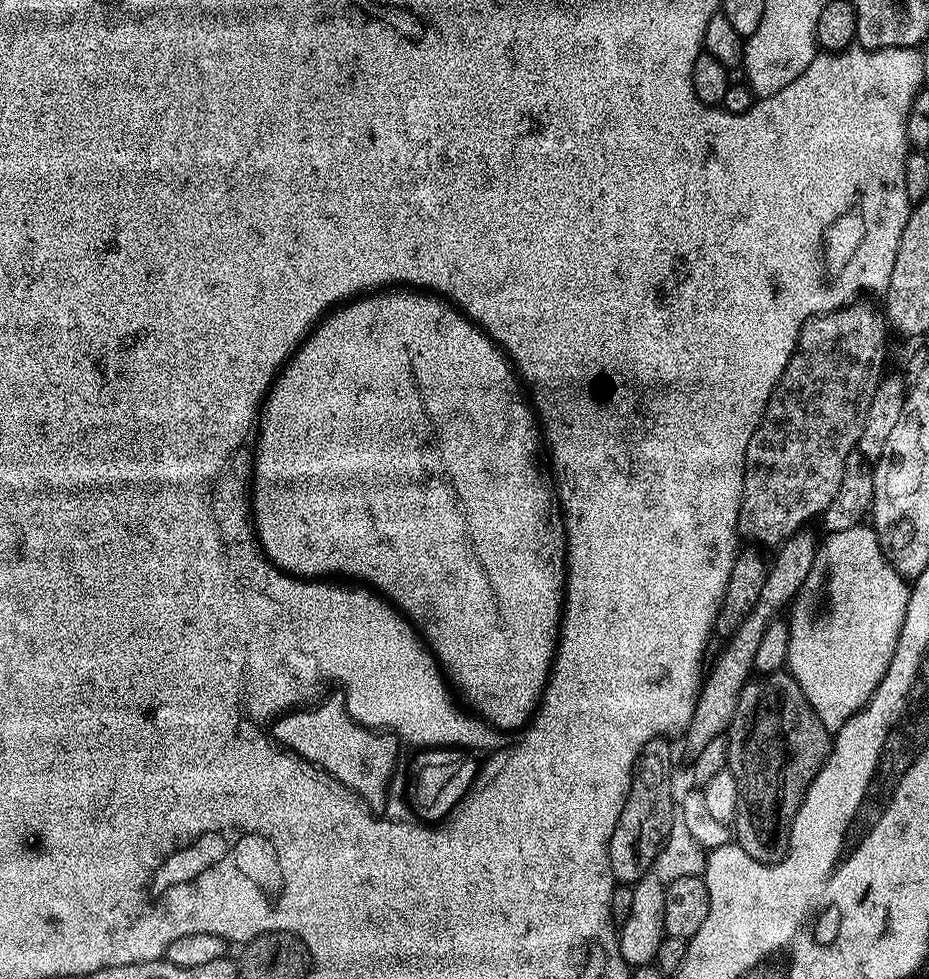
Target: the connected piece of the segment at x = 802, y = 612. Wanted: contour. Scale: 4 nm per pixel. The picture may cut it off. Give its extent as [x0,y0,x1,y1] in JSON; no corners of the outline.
[786,523,910,734]

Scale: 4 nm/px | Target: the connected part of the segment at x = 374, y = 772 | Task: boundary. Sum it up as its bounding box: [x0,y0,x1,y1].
[271,699,402,814]

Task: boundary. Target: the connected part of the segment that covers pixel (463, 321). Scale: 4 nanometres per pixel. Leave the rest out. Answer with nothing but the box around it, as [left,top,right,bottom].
[250,290,566,730]

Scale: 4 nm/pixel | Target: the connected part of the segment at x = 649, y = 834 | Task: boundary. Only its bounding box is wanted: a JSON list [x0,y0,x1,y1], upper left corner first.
[608,735,674,885]

